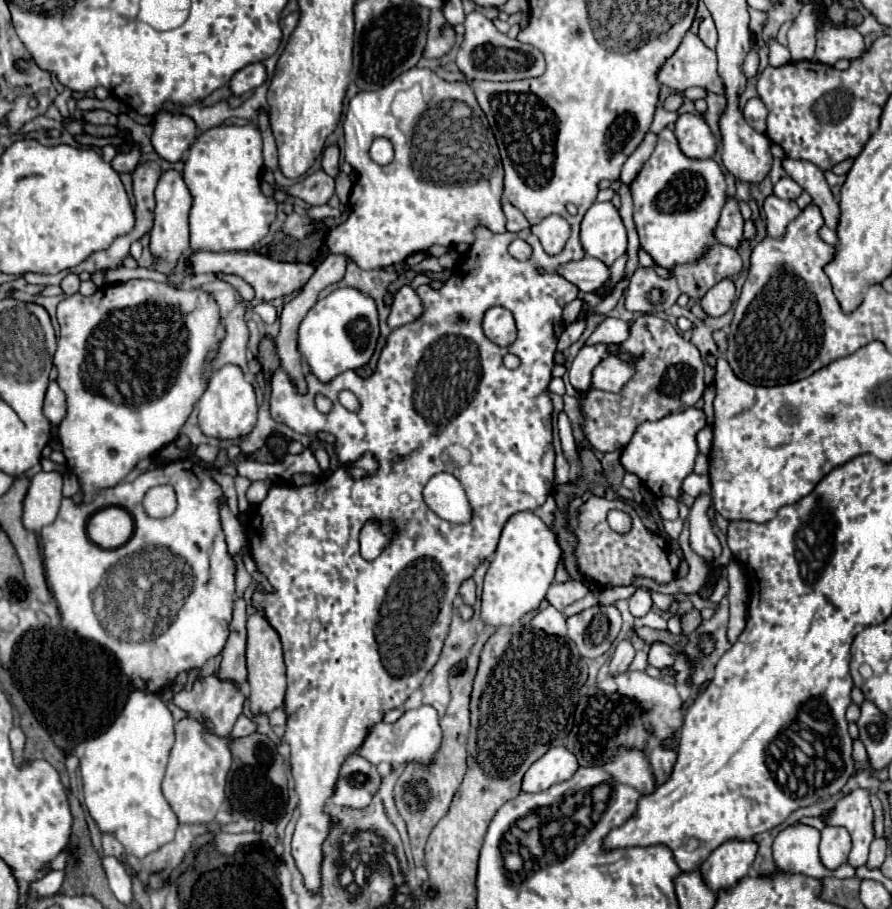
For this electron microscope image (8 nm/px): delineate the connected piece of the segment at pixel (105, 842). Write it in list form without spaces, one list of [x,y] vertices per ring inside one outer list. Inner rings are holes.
[[[102,833],[102,849],[104,849],[104,855],[112,855],[112,857],[120,857],[124,853],[124,847],[120,845],[120,841],[110,833]]]

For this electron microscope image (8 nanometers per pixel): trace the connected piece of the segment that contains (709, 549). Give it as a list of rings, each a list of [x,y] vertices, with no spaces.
[[[702,495],[696,499],[694,507],[690,509],[688,525],[690,525],[690,547],[704,559],[706,565],[710,565],[716,557],[722,555],[722,547],[718,537],[712,531],[710,519],[706,515],[712,499],[708,495]]]

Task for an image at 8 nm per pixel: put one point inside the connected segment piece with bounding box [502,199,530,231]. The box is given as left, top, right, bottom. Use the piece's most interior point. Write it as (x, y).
(516, 220)

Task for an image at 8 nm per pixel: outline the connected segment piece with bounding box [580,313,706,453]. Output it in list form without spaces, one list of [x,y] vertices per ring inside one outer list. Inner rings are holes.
[[[640,315],[630,325],[630,337],[620,345],[620,353],[632,355],[636,367],[636,373],[624,389],[620,393],[604,393],[590,387],[584,399],[580,399],[584,411],[584,437],[592,449],[602,453],[626,447],[640,423],[658,421],[666,415],[694,407],[706,387],[700,351],[658,315]]]

